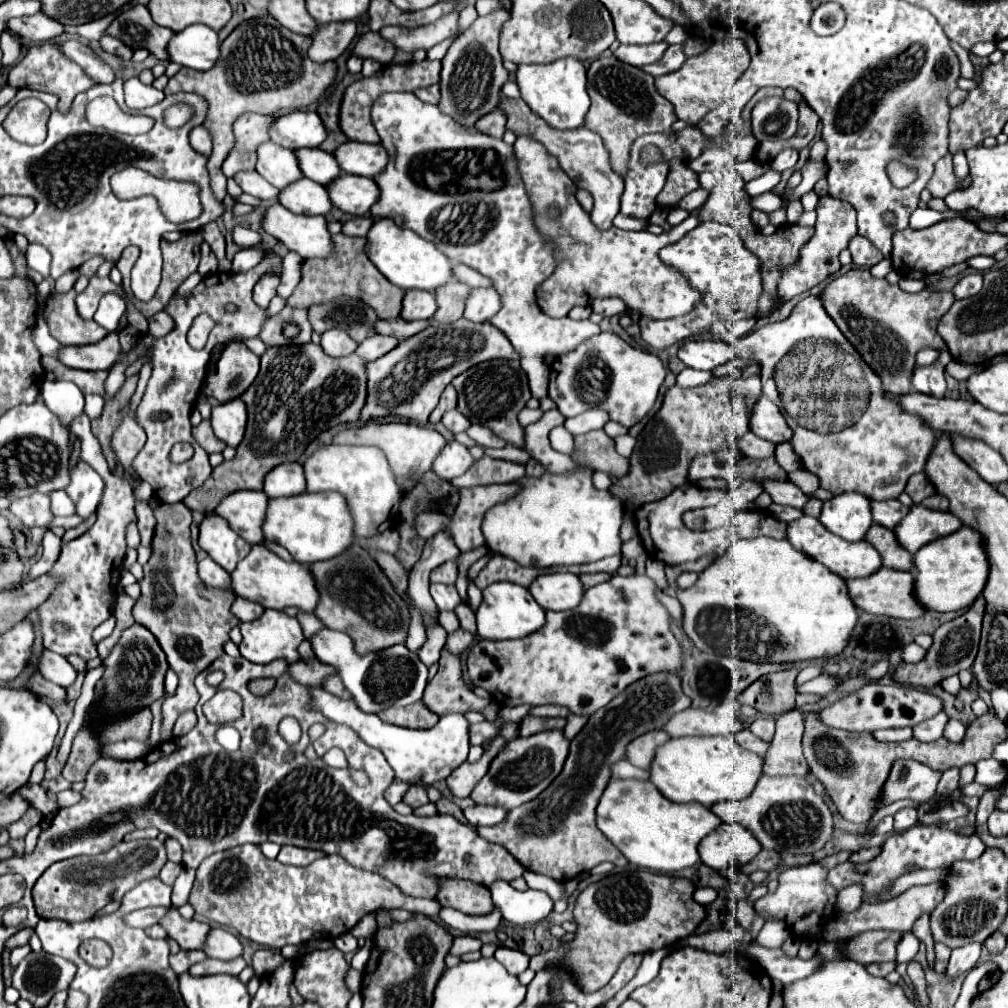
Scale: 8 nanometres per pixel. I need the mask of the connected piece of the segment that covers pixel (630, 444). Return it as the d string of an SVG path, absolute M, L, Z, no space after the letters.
M627 434L627 436L617 436L615 438L615 448L619 454L629 458L635 448L635 436Z

